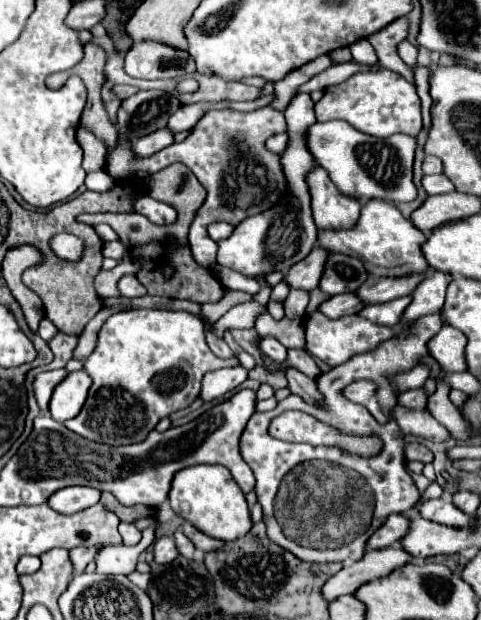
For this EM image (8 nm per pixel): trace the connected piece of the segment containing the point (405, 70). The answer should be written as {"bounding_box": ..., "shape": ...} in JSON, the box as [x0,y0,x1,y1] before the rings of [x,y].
{"bounding_box":[367,18,415,84],"shape":[[[399,18],[395,22],[391,22],[389,26],[385,26],[383,30],[375,32],[373,36],[369,36],[367,40],[373,44],[379,62],[383,64],[383,68],[389,68],[397,74],[401,74],[409,84],[415,84],[415,70],[409,68],[399,56],[395,46],[399,42],[403,42],[407,36],[407,18]]]}

